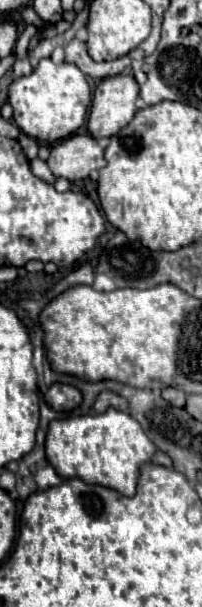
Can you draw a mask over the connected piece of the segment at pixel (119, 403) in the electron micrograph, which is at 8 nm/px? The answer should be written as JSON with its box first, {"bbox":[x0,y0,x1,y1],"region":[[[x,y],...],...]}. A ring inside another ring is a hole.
{"bbox":[93,391,127,413],"region":[[[103,391],[99,397],[97,397],[97,401],[95,401],[95,405],[93,405],[93,413],[103,413],[105,409],[109,409],[109,407],[113,407],[113,409],[117,409],[117,411],[127,411],[127,401],[121,397],[121,395],[117,395],[117,393],[113,393],[113,391]]]}

